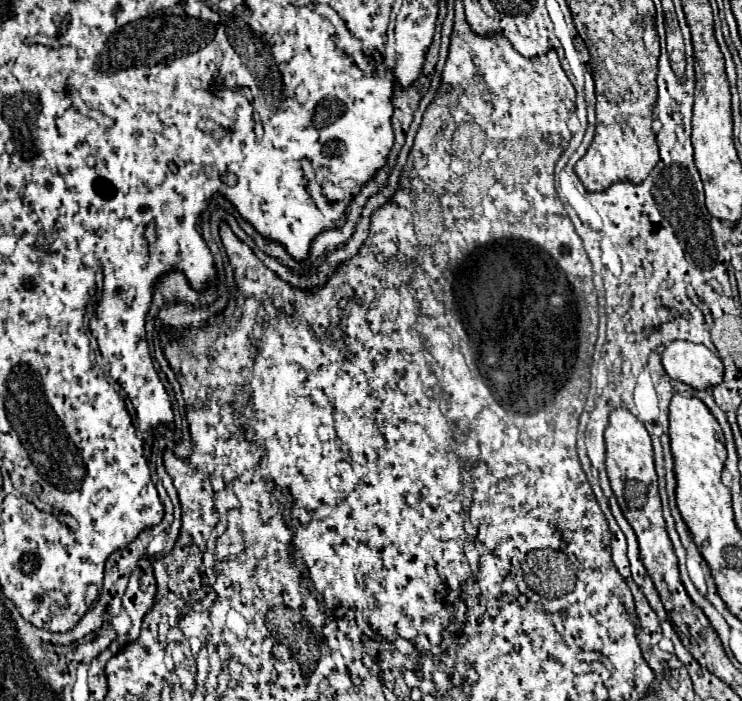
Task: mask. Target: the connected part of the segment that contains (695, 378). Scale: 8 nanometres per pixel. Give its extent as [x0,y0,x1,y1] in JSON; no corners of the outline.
[662,340,722,390]

